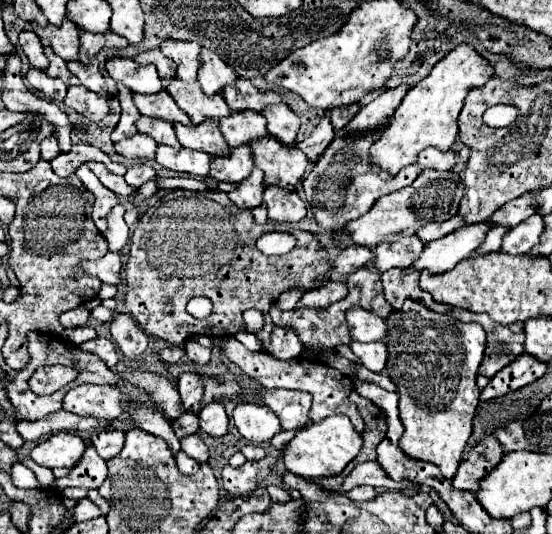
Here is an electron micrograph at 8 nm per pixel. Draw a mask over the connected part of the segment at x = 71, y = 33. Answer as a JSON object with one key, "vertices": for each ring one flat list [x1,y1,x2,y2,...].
{"vertices":[[64,16,64,24,60,28,54,28,54,24,48,24,46,28,40,28,38,24,30,24,32,30,40,36,44,46,52,46,52,50,68,60,76,60,78,54,78,28]]}

